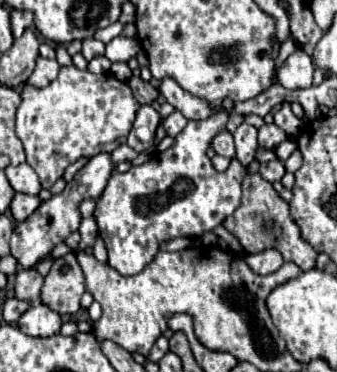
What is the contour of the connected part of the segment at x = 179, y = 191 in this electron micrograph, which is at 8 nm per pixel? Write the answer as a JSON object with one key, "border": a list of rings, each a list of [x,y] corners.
{"border":[[[222,109],[208,119],[188,121],[170,149],[154,155],[152,161],[110,177],[96,203],[94,217],[108,249],[108,265],[120,275],[140,273],[164,241],[174,237],[196,239],[222,225],[238,209],[246,169],[238,161],[232,161],[224,173],[218,173],[206,157],[212,139],[226,129],[228,117]]]}

